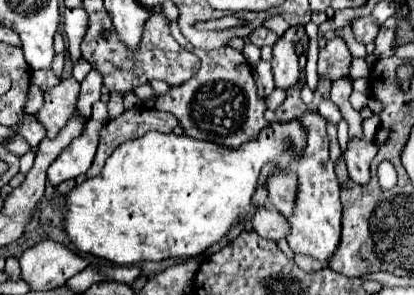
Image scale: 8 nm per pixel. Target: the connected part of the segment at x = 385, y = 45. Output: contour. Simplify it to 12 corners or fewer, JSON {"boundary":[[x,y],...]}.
{"boundary":[[380,29],[374,55],[390,57],[394,49],[394,29]]}

